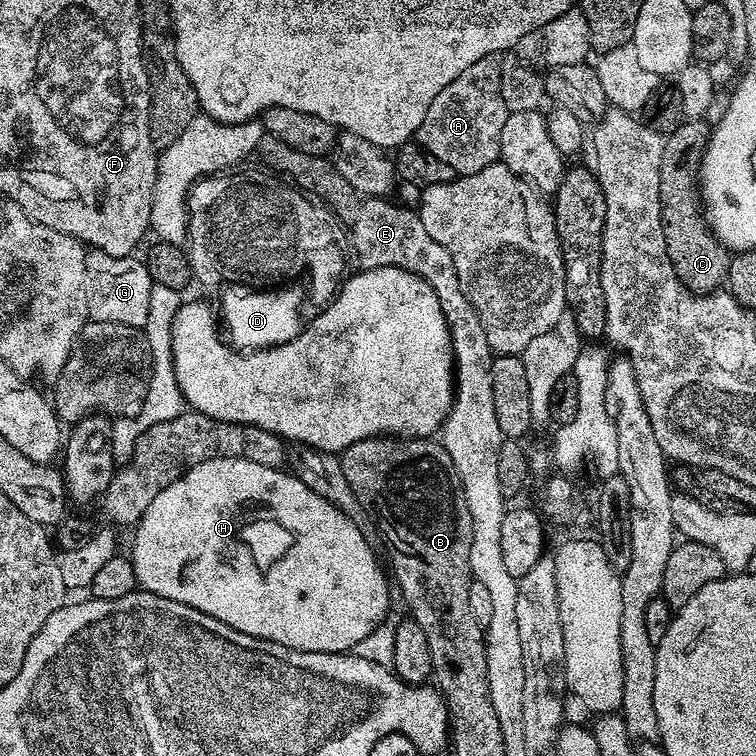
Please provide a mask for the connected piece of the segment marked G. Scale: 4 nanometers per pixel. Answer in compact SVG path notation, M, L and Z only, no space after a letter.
M89 251L86 255L86 302L88 314L98 322L118 322L122 326L130 326L143 330L146 326L147 314L150 307L150 290L152 275L148 272L147 263L143 259L136 260L135 255L115 256L105 252Z

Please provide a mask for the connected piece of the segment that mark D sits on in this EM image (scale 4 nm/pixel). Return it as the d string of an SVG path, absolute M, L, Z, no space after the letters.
M247 284L227 285L224 297L220 300L220 308L224 311L222 324L228 327L227 339L231 341L237 349L256 350L261 348L267 350L276 348L280 344L290 342L299 334L302 327L300 320L300 292L296 286L280 286L277 292L272 290L261 290L256 286Z

